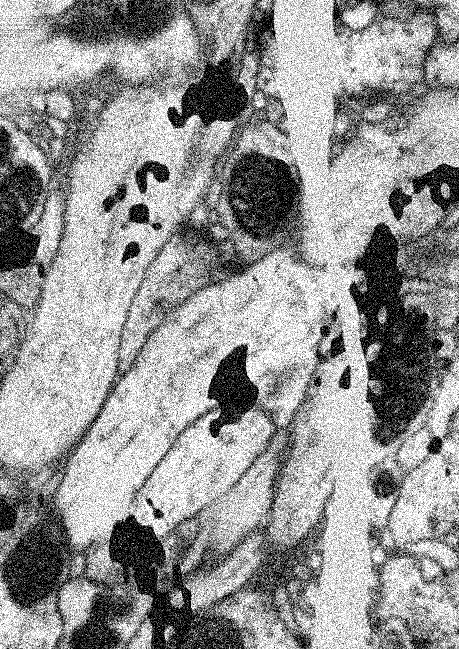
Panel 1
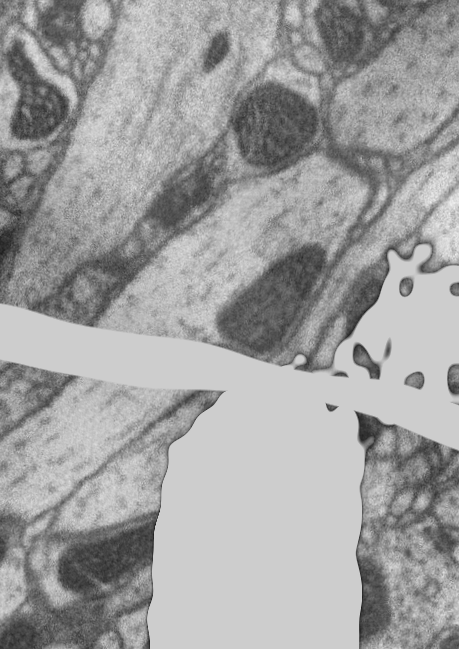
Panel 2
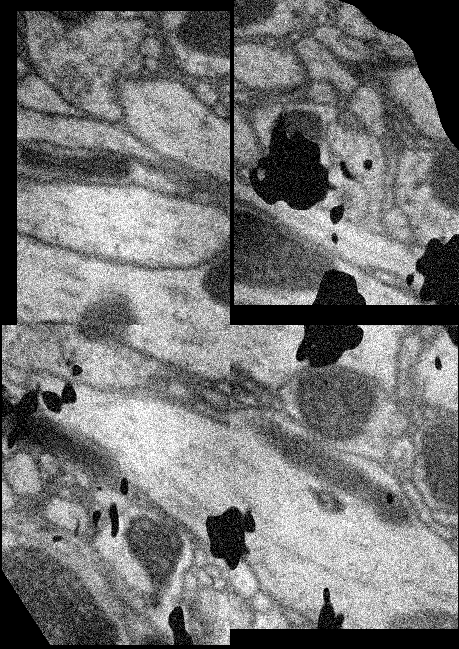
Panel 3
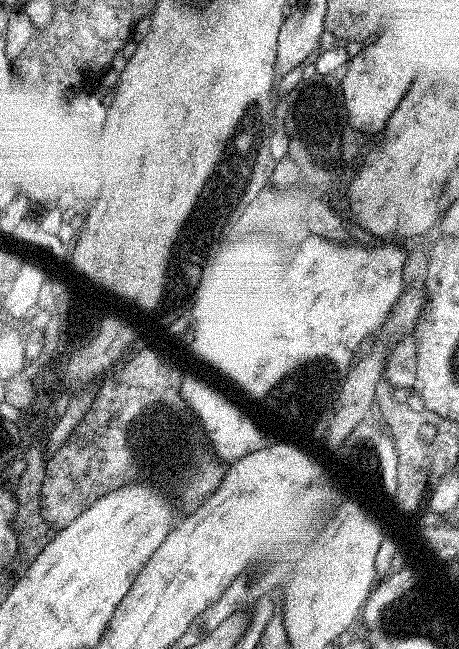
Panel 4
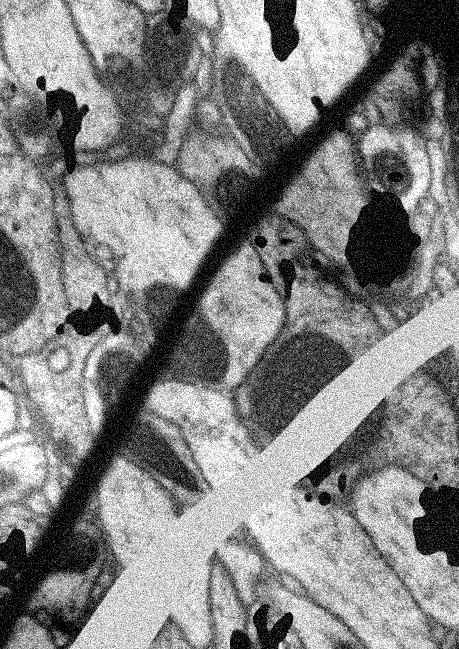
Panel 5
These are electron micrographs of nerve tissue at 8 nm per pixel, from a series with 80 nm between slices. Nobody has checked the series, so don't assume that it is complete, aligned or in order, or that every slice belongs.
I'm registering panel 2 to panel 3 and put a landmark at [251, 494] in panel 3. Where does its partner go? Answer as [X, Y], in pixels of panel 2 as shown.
[154, 85]

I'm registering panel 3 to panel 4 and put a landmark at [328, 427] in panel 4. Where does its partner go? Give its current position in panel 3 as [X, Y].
[300, 225]

